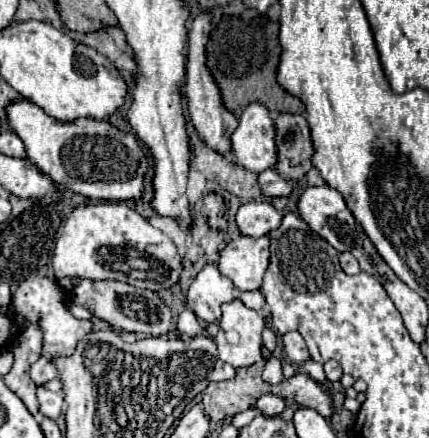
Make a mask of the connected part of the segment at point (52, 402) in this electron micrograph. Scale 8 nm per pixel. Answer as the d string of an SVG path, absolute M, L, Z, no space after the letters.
M38 388L38 402L40 402L40 412L46 418L56 420L64 412L64 396L62 396L62 392L50 392L46 388Z

